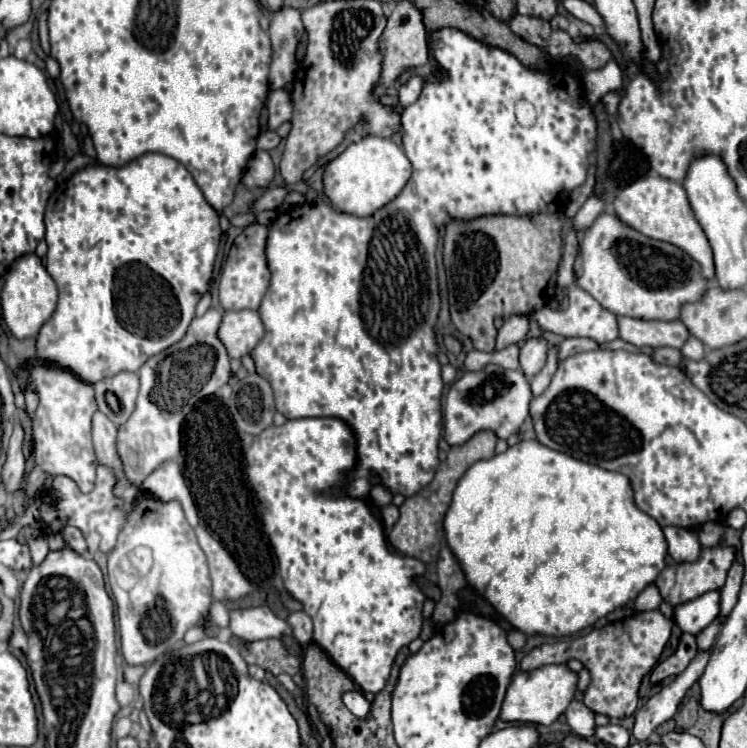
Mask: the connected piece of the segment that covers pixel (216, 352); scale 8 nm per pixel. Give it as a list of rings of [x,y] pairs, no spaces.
[[[209,308],[201,318],[193,318],[183,340],[163,350],[161,354],[151,356],[151,360],[147,360],[147,364],[143,364],[139,370],[141,390],[137,408],[127,424],[119,426],[117,434],[119,456],[127,468],[127,478],[135,486],[141,486],[145,476],[149,476],[159,464],[179,456],[183,418],[201,398],[215,394],[221,386],[227,384],[231,376],[229,354],[217,336],[221,320],[223,310]]]

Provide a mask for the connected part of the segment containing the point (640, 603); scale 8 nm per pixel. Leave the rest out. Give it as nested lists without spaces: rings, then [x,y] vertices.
[[[649,584],[635,600],[635,610],[637,612],[645,612],[645,610],[655,610],[661,604],[661,594],[659,588],[655,584]]]

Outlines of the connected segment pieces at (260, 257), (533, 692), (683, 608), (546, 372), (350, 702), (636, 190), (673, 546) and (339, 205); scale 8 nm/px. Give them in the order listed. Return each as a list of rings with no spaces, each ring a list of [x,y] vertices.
[[[261,224],[247,226],[235,240],[229,250],[229,258],[219,276],[219,302],[223,310],[257,310],[265,290],[269,286],[269,268],[265,258],[267,228]]]
[[[551,664],[547,668],[537,668],[535,672],[519,672],[507,688],[499,718],[503,722],[531,722],[549,726],[567,710],[567,704],[573,700],[575,680],[577,674],[571,672],[565,664],[563,666]]]
[[[705,592],[703,596],[683,602],[675,606],[673,610],[673,620],[683,632],[697,634],[707,624],[711,624],[719,616],[719,592]]]
[[[551,348],[547,364],[543,366],[543,370],[535,378],[531,378],[531,390],[533,390],[535,396],[541,396],[547,390],[551,376],[555,374],[555,368],[557,368],[557,348]]]
[[[347,692],[343,694],[343,704],[357,716],[359,720],[367,720],[371,714],[371,702],[361,692]]]
[[[645,176],[629,184],[613,202],[615,214],[631,228],[643,232],[645,236],[651,236],[653,240],[669,242],[673,246],[679,246],[683,252],[687,252],[695,262],[701,264],[701,274],[705,280],[715,278],[715,264],[713,264],[713,252],[709,246],[709,240],[705,238],[703,228],[699,228],[699,222],[695,220],[691,206],[687,204],[687,194],[683,192],[681,182],[673,182],[661,176]]]
[[[665,526],[663,528],[667,546],[669,546],[669,556],[675,562],[693,562],[699,558],[701,544],[697,540],[697,534],[687,528],[677,528],[677,526]]]
[[[369,134],[361,142],[351,144],[341,156],[325,166],[325,194],[329,196],[331,206],[339,212],[347,212],[359,218],[373,216],[403,190],[403,186],[411,178],[411,170],[411,162],[401,146],[397,146],[391,138]]]

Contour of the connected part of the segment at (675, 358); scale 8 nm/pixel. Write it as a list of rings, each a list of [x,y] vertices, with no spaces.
[[[657,348],[657,350],[653,352],[653,358],[655,358],[655,362],[661,362],[661,364],[679,366],[681,352],[679,352],[679,350],[675,350],[675,348]]]

